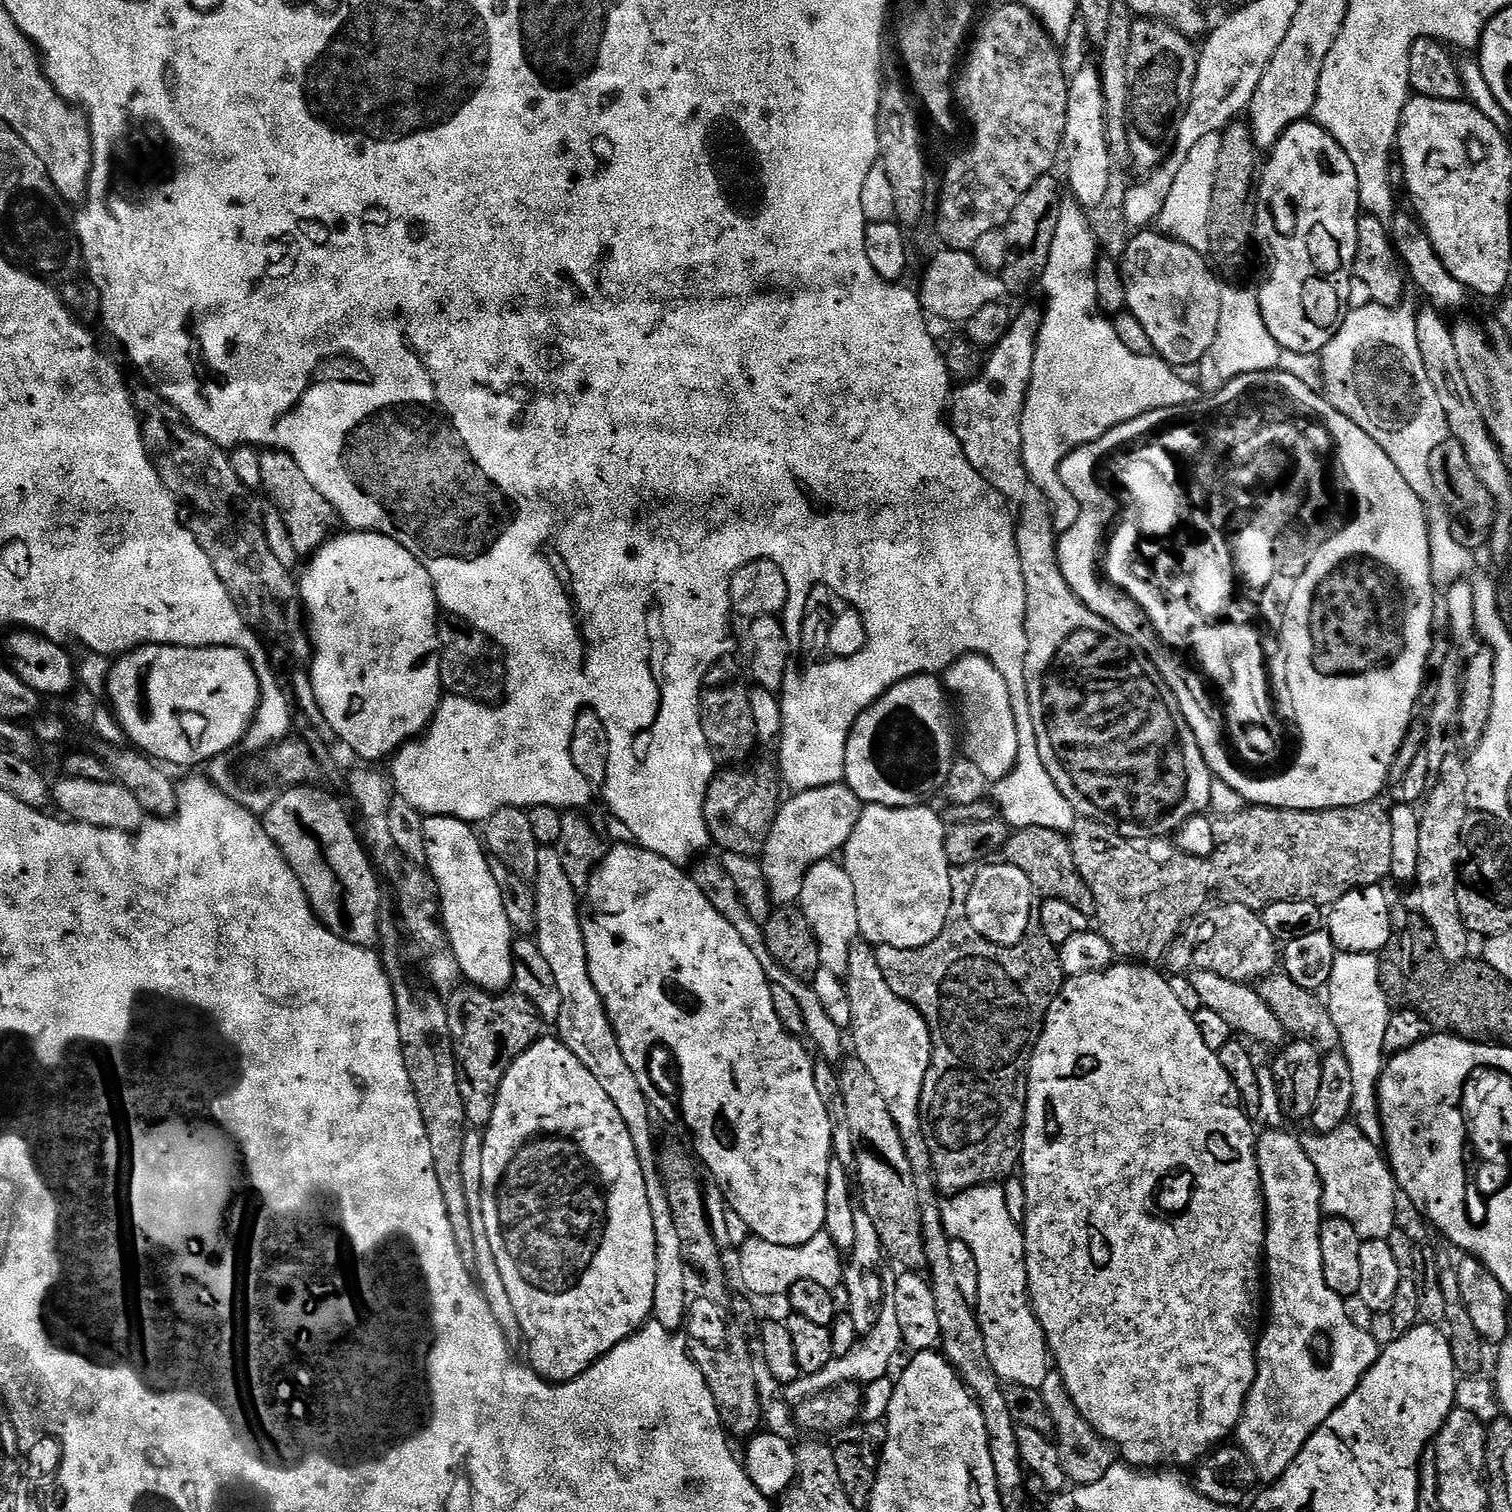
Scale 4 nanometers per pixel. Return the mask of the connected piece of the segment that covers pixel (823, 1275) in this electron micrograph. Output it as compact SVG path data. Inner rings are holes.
M819 1232L802 1246L774 1246L762 1238L749 1235L744 1244L739 1245L740 1280L744 1283L743 1291L756 1296L783 1297L794 1286L794 1282L819 1282L821 1286L836 1290L844 1282L845 1261L840 1260L842 1250L830 1238L830 1234Z

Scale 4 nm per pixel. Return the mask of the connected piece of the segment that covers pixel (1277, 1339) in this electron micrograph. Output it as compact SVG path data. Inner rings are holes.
M1288 1130L1261 1131L1256 1142L1256 1161L1260 1184L1264 1187L1264 1214L1268 1218L1264 1258L1266 1300L1272 1303L1272 1309L1269 1312L1267 1309L1268 1325L1256 1341L1256 1377L1244 1403L1234 1440L1254 1462L1257 1477L1271 1482L1288 1469L1304 1443L1320 1429L1322 1422L1326 1422L1334 1407L1333 1402L1339 1401L1342 1394L1351 1392L1358 1378L1374 1366L1382 1348L1376 1344L1369 1329L1359 1328L1350 1322L1343 1307L1324 1308L1327 1304L1339 1305L1342 1298L1326 1286L1326 1274L1322 1274L1320 1222L1324 1191L1318 1170L1314 1170L1314 1162L1310 1162L1301 1137L1291 1136Z

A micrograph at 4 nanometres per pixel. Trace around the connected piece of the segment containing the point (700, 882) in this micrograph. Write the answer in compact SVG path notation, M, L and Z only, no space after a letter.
M697 859L690 868L690 875L698 886L698 890L702 890L702 894L706 894L710 906L714 906L714 910L718 910L718 914L722 914L722 918L726 918L726 922L730 922L730 926L734 926L734 930L738 930L742 942L746 942L746 946L750 946L750 950L754 950L754 958L758 958L768 983L786 986L786 990L790 990L790 994L794 994L794 999L798 1001L798 1006L802 1009L804 1032L807 1039L810 1042L812 1039L813 1044L820 1050L819 1057L830 1064L839 1065L846 1056L844 1053L844 1044L846 1048L845 1029L836 1026L833 1019L826 1014L825 1007L822 1006L822 1001L815 993L813 985L809 981L794 978L790 974L790 970L783 968L774 958L774 954L770 954L770 946L766 946L762 925L754 918L750 918L750 910L746 910L746 902L742 902L742 894L738 894L738 886L734 886L730 874L726 874L723 863L719 859L704 859Z

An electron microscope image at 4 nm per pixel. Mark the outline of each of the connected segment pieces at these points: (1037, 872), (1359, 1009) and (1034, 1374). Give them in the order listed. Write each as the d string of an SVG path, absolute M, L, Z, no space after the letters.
M1021 828L1013 831L1002 849L1002 860L1005 864L1013 864L1025 871L1041 897L1064 899L1076 904L1078 910L1082 912L1095 913L1094 894L1078 875L1078 866L1072 853L1072 842L1065 833L1053 828Z
M1340 952L1334 958L1334 970L1326 985L1327 992L1326 1003L1334 1024L1338 1026L1340 1045L1345 1058L1350 1062L1350 1074L1354 1081L1351 1123L1362 1130L1370 1142L1383 1145L1378 1090L1386 1063L1382 1042L1386 1039L1390 1001L1380 981L1379 955L1371 952Z
M980 1184L949 1195L942 1204L942 1218L949 1237L966 1242L978 1261L978 1298L974 1307L982 1338L986 1338L986 1354L990 1354L998 1378L1005 1385L1040 1388L1050 1371L1048 1339L1040 1331L1028 1296L1024 1230L1010 1214L1010 1206L1006 1206L1003 1187Z

